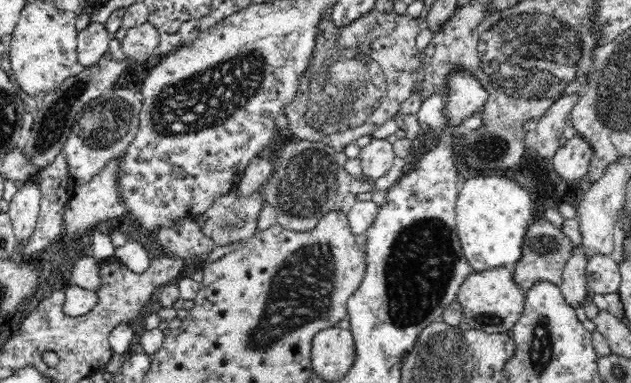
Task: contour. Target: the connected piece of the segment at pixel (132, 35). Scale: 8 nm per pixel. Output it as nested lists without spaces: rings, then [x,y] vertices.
[[[147,22],[129,29],[121,41],[125,58],[135,63],[143,63],[150,55],[156,53],[160,43],[160,33]]]

